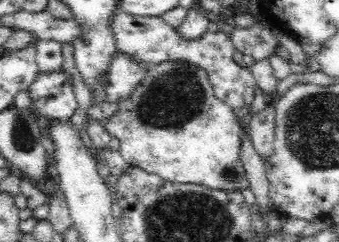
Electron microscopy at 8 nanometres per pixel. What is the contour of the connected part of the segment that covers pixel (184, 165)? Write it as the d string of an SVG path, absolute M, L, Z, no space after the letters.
M178 61L163 62L160 66L147 68L147 74L130 92L128 98L119 101L119 108L105 125L106 130L118 138L119 150L132 167L143 168L171 183L202 185L218 191L238 191L249 188L249 180L241 161L242 127L232 113L233 108L214 97L207 75L200 69Z

